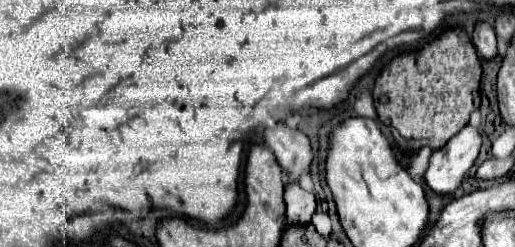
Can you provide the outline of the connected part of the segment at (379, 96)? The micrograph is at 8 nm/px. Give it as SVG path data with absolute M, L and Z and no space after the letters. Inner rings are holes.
M477 22L473 42L463 28L453 26L421 50L395 56L387 68L379 72L371 92L373 104L379 120L391 130L395 142L403 150L419 150L421 146L437 150L445 146L469 122L469 114L479 108L481 64L475 48L485 58L497 54L497 40L491 24Z

